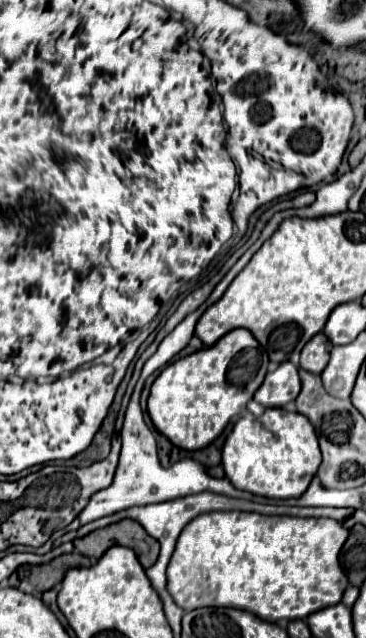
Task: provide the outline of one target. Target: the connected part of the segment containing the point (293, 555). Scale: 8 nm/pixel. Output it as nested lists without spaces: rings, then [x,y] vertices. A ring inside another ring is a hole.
[[[205,512],[185,526],[177,538],[177,548],[171,556],[171,572],[167,570],[167,588],[173,600],[183,610],[201,606],[225,606],[253,612],[255,616],[275,620],[301,620],[309,614],[341,602],[347,588],[347,576],[339,566],[339,550],[349,532],[331,518],[293,518],[293,516],[265,516],[257,512]]]

